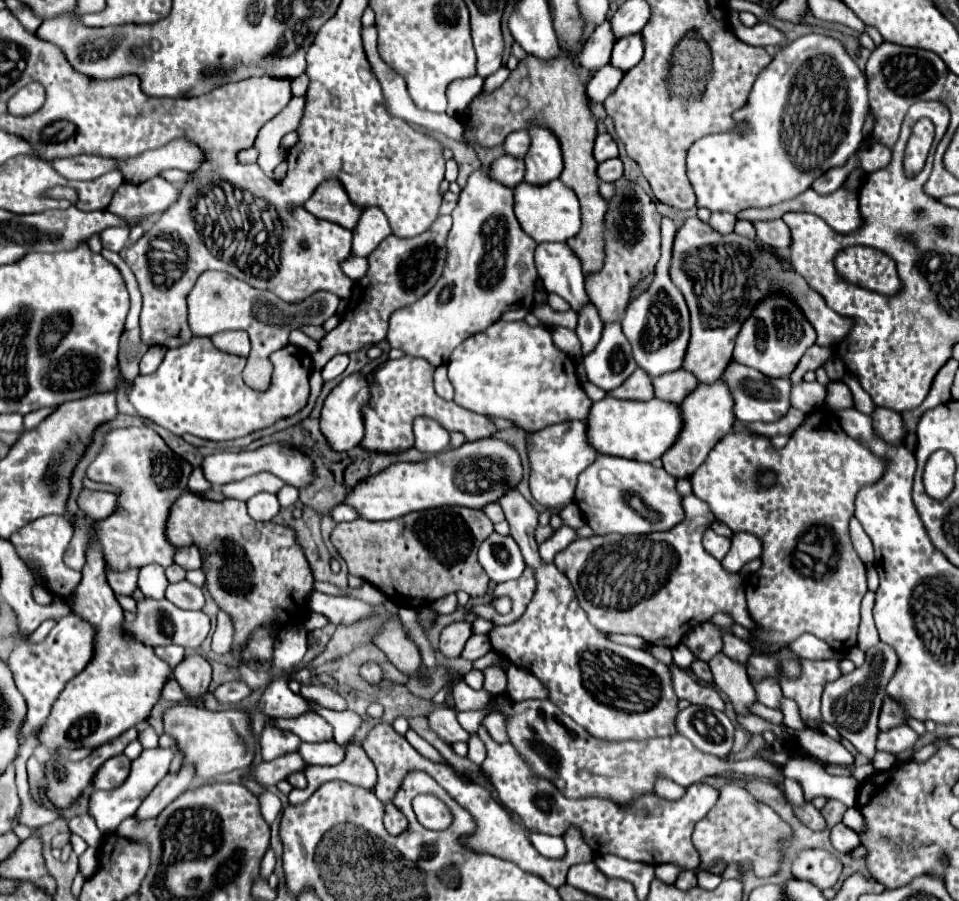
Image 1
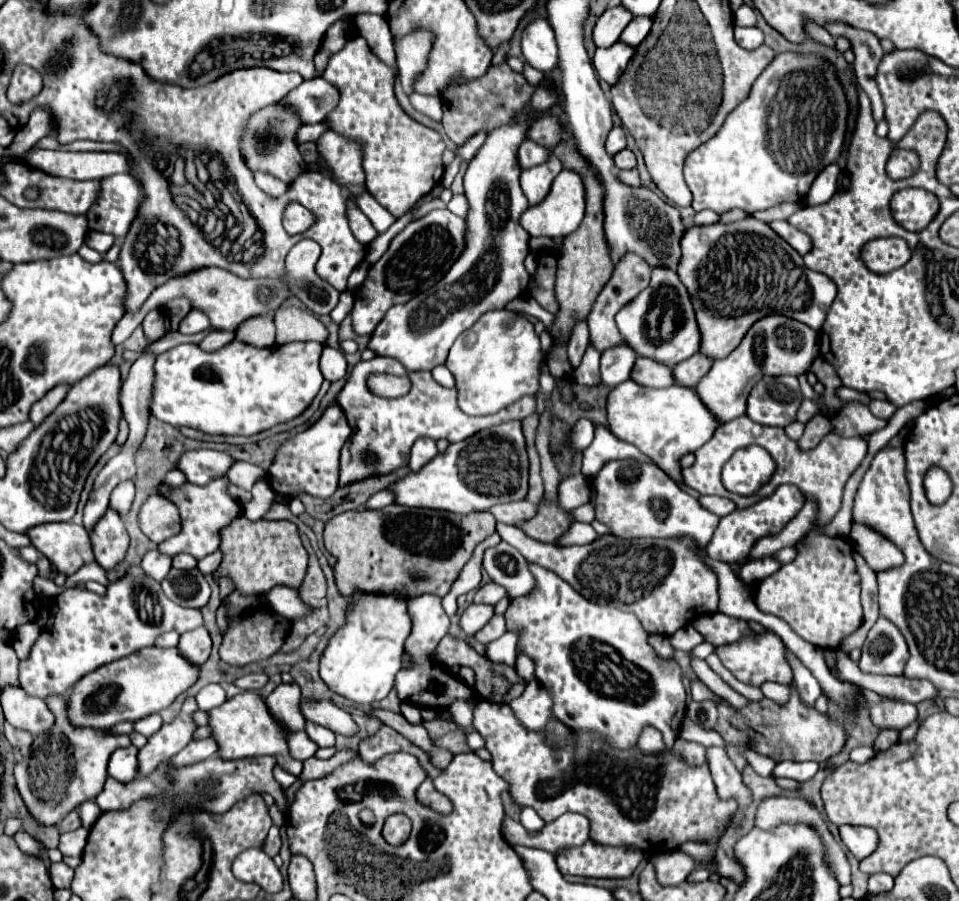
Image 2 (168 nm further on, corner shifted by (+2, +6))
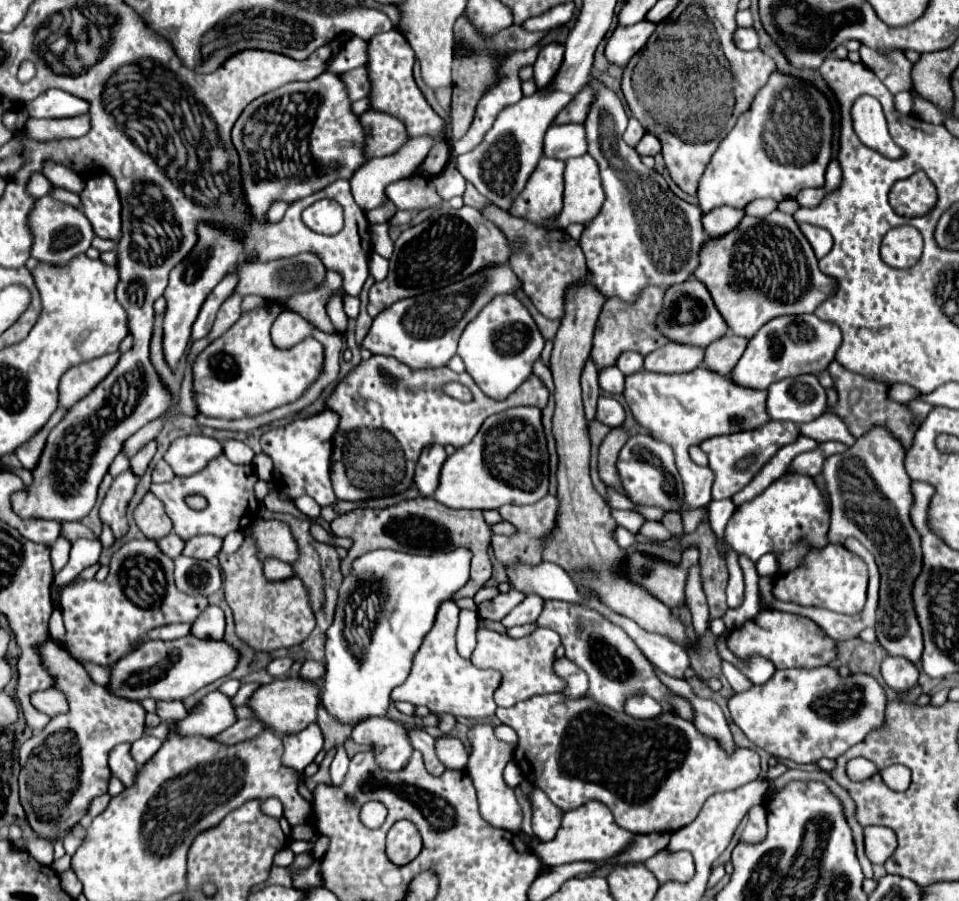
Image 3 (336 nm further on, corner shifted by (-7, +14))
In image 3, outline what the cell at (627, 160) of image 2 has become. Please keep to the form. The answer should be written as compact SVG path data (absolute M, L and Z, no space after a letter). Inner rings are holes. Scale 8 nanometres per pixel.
M647 133L647 135L637 143L635 151L637 151L639 155L657 155L657 153L661 151L661 145L659 145L659 141L657 141L655 135Z

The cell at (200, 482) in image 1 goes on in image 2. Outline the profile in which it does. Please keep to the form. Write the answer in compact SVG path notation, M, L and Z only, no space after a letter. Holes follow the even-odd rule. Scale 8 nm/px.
M178 469L168 471L162 479L162 485L168 485L168 487L178 487L182 483L186 483L186 477L182 477L182 473L178 473Z

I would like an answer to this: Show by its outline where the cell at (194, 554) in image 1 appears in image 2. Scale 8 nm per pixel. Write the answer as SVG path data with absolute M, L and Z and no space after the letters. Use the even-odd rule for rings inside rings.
M214 479L210 481L210 485L194 485L194 483L184 483L180 487L162 491L160 495L164 495L168 501L172 501L174 505L178 505L180 517L182 517L182 531L174 537L170 537L168 541L160 543L158 549L166 555L178 555L178 553L190 553L196 559L206 557L208 553L216 551L220 547L220 543L216 543L220 539L220 531L224 527L228 527L236 517L242 515L242 507L236 499L230 497L228 493L228 479Z

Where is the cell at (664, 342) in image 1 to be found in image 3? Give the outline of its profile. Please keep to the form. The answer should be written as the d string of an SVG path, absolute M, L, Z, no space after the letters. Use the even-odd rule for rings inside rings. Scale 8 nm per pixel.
M687 279L679 285L671 285L671 289L665 289L663 295L663 309L659 313L659 331L675 343L681 345L699 345L707 347L709 343L717 341L727 333L727 325L719 311L715 309L715 303L707 291L707 287L697 279Z

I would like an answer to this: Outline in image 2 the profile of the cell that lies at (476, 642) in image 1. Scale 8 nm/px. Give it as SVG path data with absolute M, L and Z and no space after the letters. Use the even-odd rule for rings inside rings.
M494 615L490 619L490 623L480 629L480 633L476 635L476 639L480 643L490 643L490 641L502 637L504 633L506 633L506 619L504 619L504 615Z

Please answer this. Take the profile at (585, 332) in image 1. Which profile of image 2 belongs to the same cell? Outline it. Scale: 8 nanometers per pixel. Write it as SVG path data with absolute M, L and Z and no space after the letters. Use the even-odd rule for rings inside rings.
M588 347L588 351L582 359L582 365L574 371L574 381L578 385L588 385L588 387L602 385L602 381L600 381L600 353L596 349Z

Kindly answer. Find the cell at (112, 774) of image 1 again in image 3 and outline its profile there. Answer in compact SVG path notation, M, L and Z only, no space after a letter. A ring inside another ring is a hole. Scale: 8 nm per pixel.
M143 735L139 741L131 745L131 757L139 767L143 767L159 751L159 747L161 747L161 741L157 737Z

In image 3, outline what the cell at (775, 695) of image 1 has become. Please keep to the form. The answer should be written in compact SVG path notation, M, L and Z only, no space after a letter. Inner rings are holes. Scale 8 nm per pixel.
M761 609L753 619L735 629L727 639L727 647L741 661L749 661L751 657L757 655L769 659L775 665L775 669L791 669L791 667L817 669L827 665L835 657L835 641L827 637L819 625L801 615L771 609Z

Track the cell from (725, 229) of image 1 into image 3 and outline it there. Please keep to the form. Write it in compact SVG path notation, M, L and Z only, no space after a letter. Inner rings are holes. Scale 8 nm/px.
M755 199L751 201L751 205L745 207L745 213L751 217L767 217L771 211L775 211L777 203L771 199Z

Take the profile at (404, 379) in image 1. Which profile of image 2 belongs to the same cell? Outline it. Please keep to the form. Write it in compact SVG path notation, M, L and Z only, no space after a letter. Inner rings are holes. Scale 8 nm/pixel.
M374 357L370 361L360 361L354 365L350 371L350 377L344 385L344 389L336 397L336 405L342 407L350 427L352 427L352 437L350 437L350 469L340 471L338 487L352 485L356 481L374 477L374 475L388 475L396 471L398 467L408 465L408 455L416 439L430 437L434 441L446 439L448 443L458 443L464 441L466 437L478 433L480 429L494 427L512 419L522 421L524 417L536 413L536 397L526 395L520 397L514 405L508 405L506 409L494 413L494 415L484 415L484 417L470 417L460 411L456 399L458 391L456 387L448 389L438 385L432 379L430 371L414 371L410 373L412 389L408 395L398 397L398 399L384 399L376 397L368 391L366 387L366 377L370 373L390 373L390 375L408 375L408 371L394 359L390 357ZM376 459L376 463L372 463Z

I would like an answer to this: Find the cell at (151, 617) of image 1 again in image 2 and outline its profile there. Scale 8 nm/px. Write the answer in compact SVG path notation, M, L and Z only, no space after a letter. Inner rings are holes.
M140 565L128 567L118 581L108 583L104 595L80 587L66 589L56 597L50 619L30 651L30 657L20 663L22 689L40 699L50 693L64 693L100 665L122 659L142 647L152 647L154 639L162 633L176 631L182 635L200 625L202 613L166 599L160 583L148 577Z

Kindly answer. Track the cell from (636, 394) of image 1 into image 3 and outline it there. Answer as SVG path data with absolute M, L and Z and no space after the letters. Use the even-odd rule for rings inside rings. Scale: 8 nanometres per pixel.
M667 343L663 349L645 355L645 369L653 373L689 373L703 363L703 349Z

